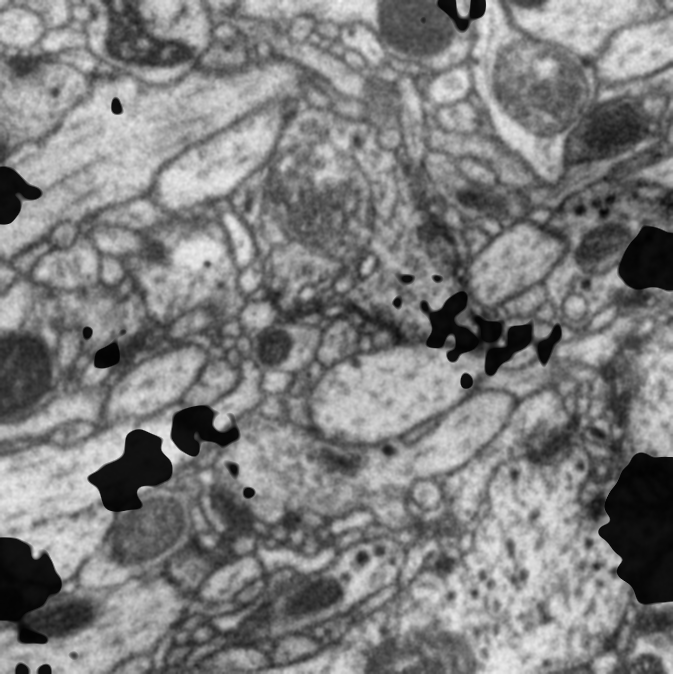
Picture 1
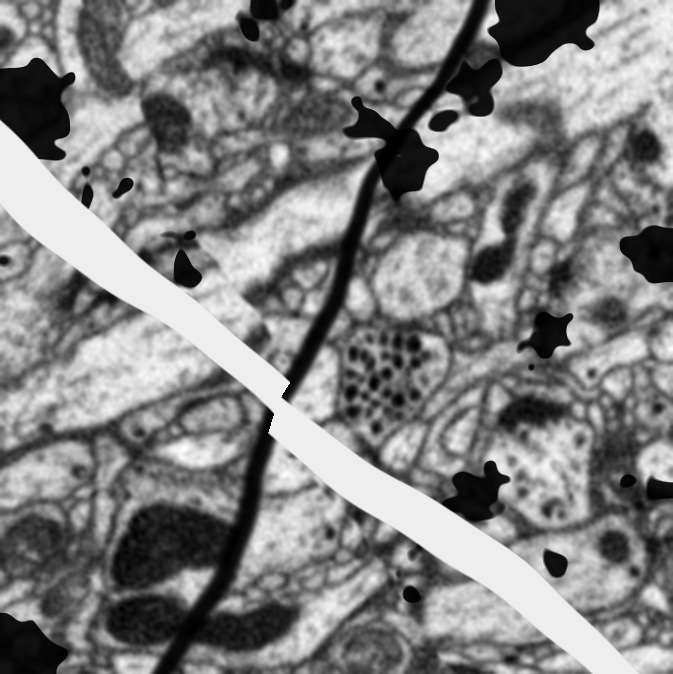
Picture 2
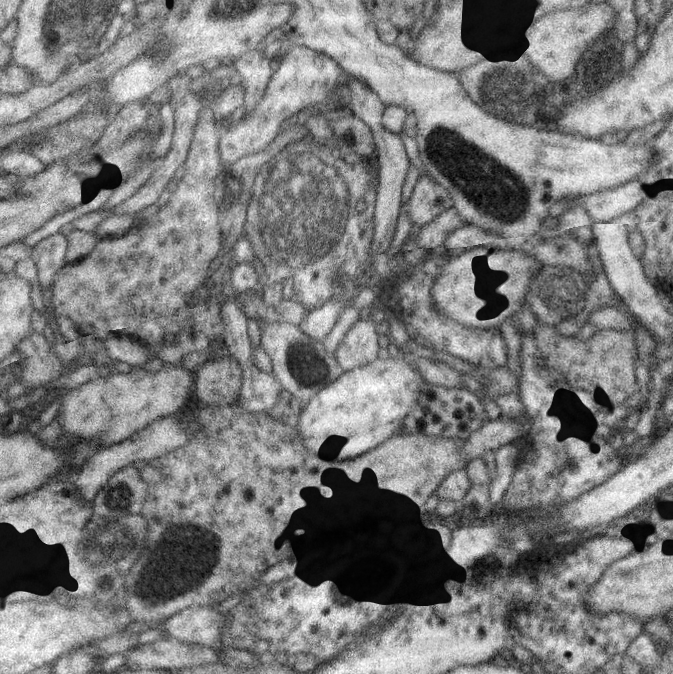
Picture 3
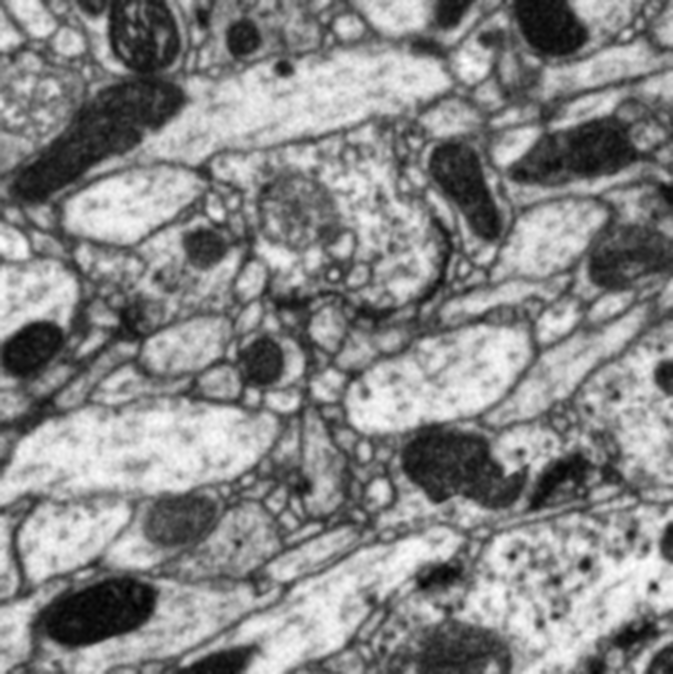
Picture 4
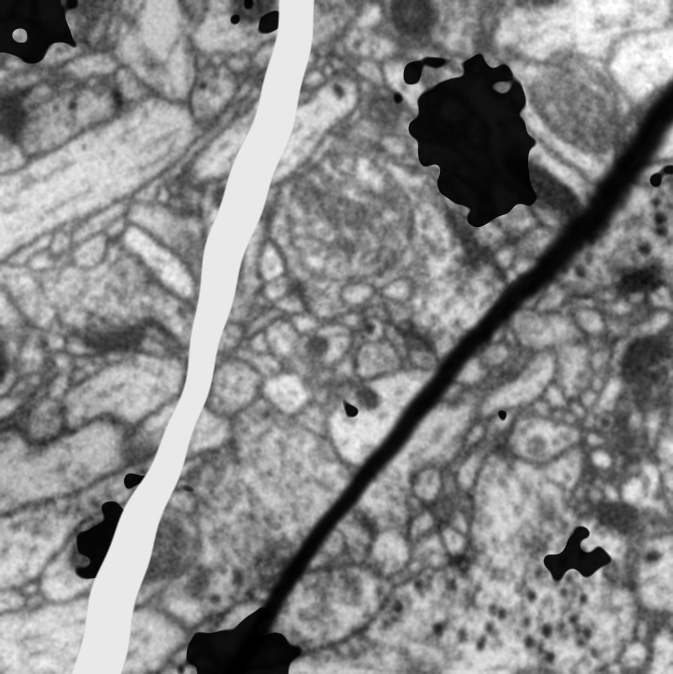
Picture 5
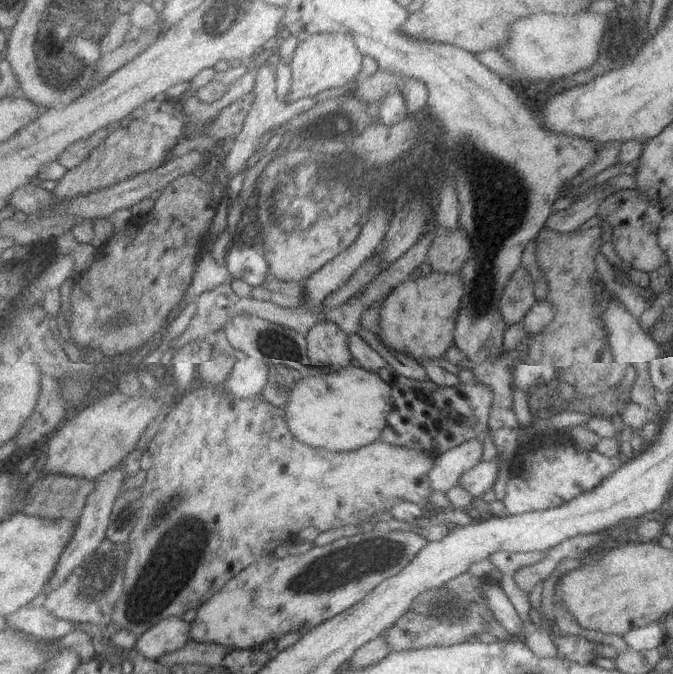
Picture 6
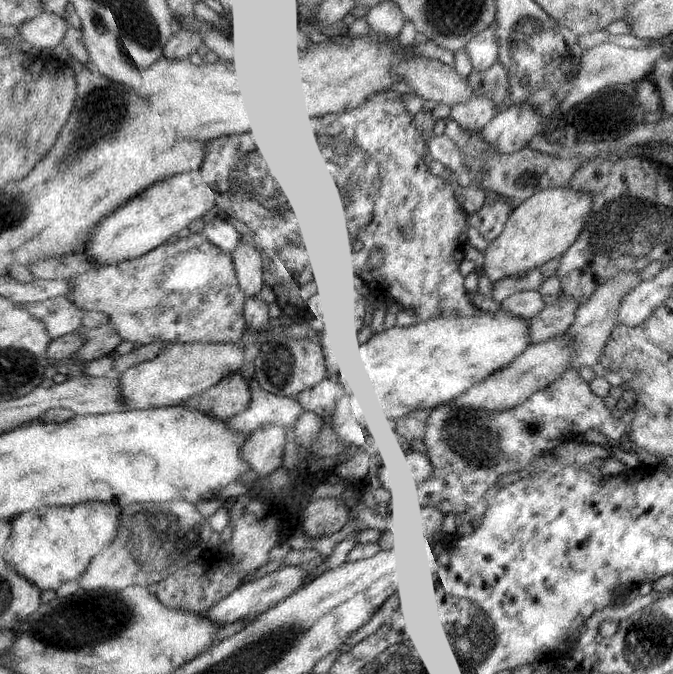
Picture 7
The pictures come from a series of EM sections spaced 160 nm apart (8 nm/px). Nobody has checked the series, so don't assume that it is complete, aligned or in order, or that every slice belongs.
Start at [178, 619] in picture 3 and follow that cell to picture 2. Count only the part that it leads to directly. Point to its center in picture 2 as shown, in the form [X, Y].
[145, 672]

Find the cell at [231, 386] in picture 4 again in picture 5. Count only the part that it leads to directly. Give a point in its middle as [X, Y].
[234, 385]

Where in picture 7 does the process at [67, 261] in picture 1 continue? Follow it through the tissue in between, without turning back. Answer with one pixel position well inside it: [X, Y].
[63, 316]

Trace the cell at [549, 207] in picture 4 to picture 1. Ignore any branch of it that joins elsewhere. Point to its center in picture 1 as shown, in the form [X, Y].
[522, 255]

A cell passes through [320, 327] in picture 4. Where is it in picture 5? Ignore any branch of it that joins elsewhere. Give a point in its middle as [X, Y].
[373, 358]

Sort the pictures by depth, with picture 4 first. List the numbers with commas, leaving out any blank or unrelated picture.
4, 7, 1, 5, 3, 6, 2

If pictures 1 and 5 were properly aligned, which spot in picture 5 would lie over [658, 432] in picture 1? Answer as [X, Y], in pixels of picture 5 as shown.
[659, 429]

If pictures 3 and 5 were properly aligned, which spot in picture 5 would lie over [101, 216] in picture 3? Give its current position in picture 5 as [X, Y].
[106, 212]

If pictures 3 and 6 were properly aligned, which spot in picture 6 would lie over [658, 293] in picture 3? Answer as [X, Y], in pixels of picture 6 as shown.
[611, 285]

